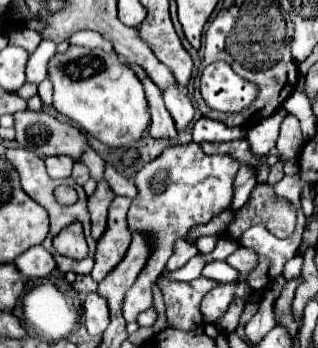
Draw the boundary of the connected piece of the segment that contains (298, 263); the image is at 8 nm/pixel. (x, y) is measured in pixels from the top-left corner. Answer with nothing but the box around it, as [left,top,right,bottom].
[282,254,302,280]

